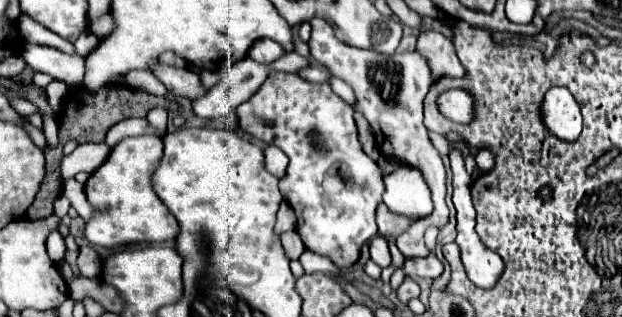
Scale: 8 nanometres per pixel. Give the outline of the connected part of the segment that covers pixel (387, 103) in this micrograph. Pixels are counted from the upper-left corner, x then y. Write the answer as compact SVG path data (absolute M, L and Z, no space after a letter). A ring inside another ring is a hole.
M320 17L310 19L312 33L310 33L310 57L318 63L322 63L332 75L346 81L354 95L356 103L352 105L354 111L362 113L372 129L382 129L384 139L390 143L390 157L418 169L428 183L432 192L434 211L424 219L412 225L402 237L398 239L398 249L404 257L426 257L428 249L424 243L424 233L428 227L442 229L448 223L448 205L446 205L446 167L442 163L442 157L438 155L436 147L428 139L428 131L422 123L422 105L426 91L430 89L430 69L426 67L426 61L416 53L394 53L394 55L382 55L376 51L356 49L350 47L334 35L334 29ZM418 113L418 115L412 115Z

